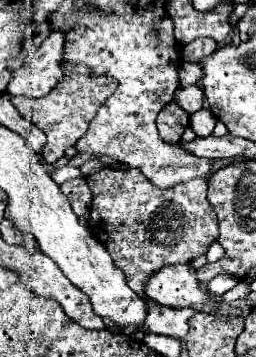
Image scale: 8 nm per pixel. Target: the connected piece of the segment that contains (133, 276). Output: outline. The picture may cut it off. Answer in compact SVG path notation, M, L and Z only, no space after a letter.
M102 169L94 175L88 175L86 181L94 195L92 209L90 209L90 221L88 221L92 235L96 235L96 239L102 241L102 245L106 247L106 251L110 253L114 263L124 271L130 289L136 291L144 299L146 299L144 283L148 281L148 275L156 273L160 267L192 263L196 257L206 255L208 247L218 239L218 219L206 199L206 181L204 179L192 179L188 183L176 185L174 189L160 191L158 187L150 187L148 179L144 179L142 171Z

